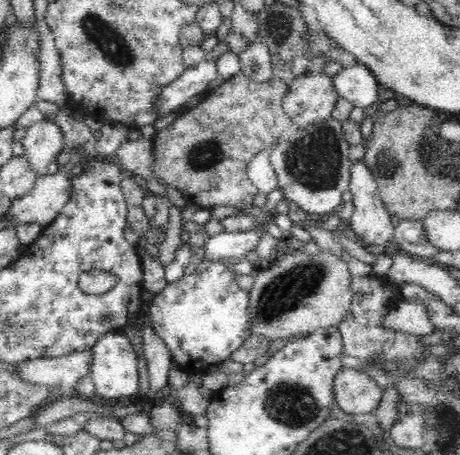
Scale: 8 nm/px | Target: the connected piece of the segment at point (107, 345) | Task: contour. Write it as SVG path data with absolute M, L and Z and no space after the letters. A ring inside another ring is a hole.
M123 330L105 334L95 343L93 348L95 348L95 363L93 363L91 375L96 389L95 400L117 401L121 397L133 397L133 395L141 392L141 372L138 367L138 359L133 350L133 345L125 339Z

